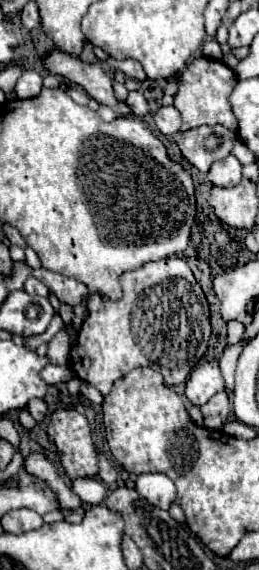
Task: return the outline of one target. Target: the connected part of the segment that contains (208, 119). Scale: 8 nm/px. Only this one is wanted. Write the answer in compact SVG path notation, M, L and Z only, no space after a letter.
M199 56L191 64L187 64L185 72L179 74L179 92L175 94L175 108L181 112L183 124L181 130L191 130L201 125L221 124L229 130L235 130L237 122L231 114L231 106L227 102L237 78L231 68L227 68L223 62Z

